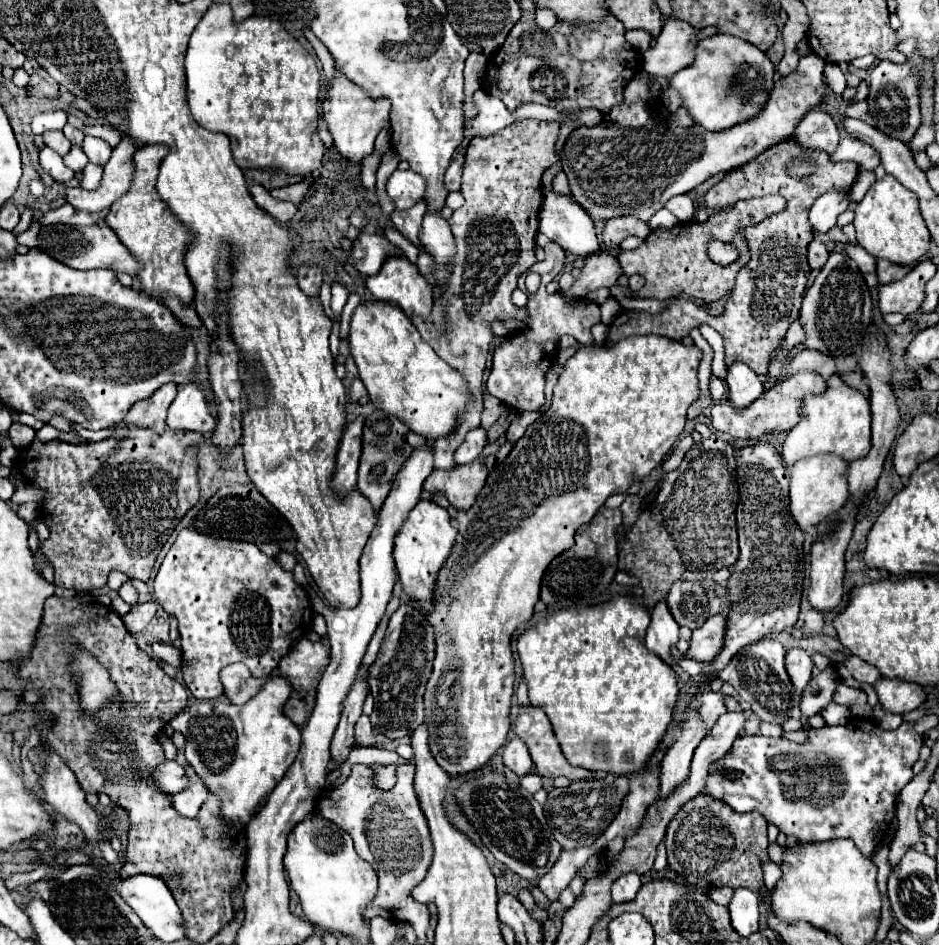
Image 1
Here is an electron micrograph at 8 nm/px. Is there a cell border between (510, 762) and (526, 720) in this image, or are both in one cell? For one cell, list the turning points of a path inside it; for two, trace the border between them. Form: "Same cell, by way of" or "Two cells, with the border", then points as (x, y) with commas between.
Two cells, with the border (515, 736), (519, 737), (527, 745), (535, 771)

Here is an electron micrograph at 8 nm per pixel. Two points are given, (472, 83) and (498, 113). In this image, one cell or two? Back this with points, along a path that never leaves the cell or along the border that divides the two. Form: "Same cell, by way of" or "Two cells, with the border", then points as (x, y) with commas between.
Two cells, with the border (466, 133), (467, 129), (470, 128), (470, 120), (474, 119), (476, 113), (473, 99), (474, 92), (482, 90)

